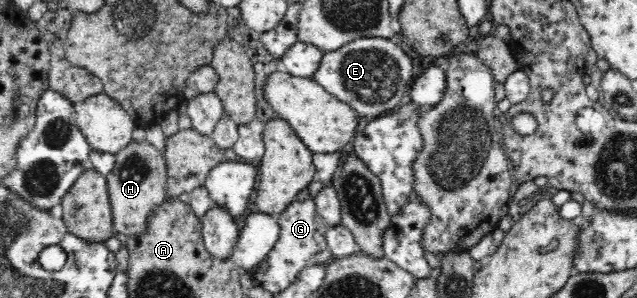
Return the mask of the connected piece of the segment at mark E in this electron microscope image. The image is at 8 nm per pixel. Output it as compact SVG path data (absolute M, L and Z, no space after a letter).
M359 37L336 51L323 53L313 81L329 95L348 105L357 117L387 115L405 97L407 88L418 71L417 60L408 56L401 46L385 37Z

